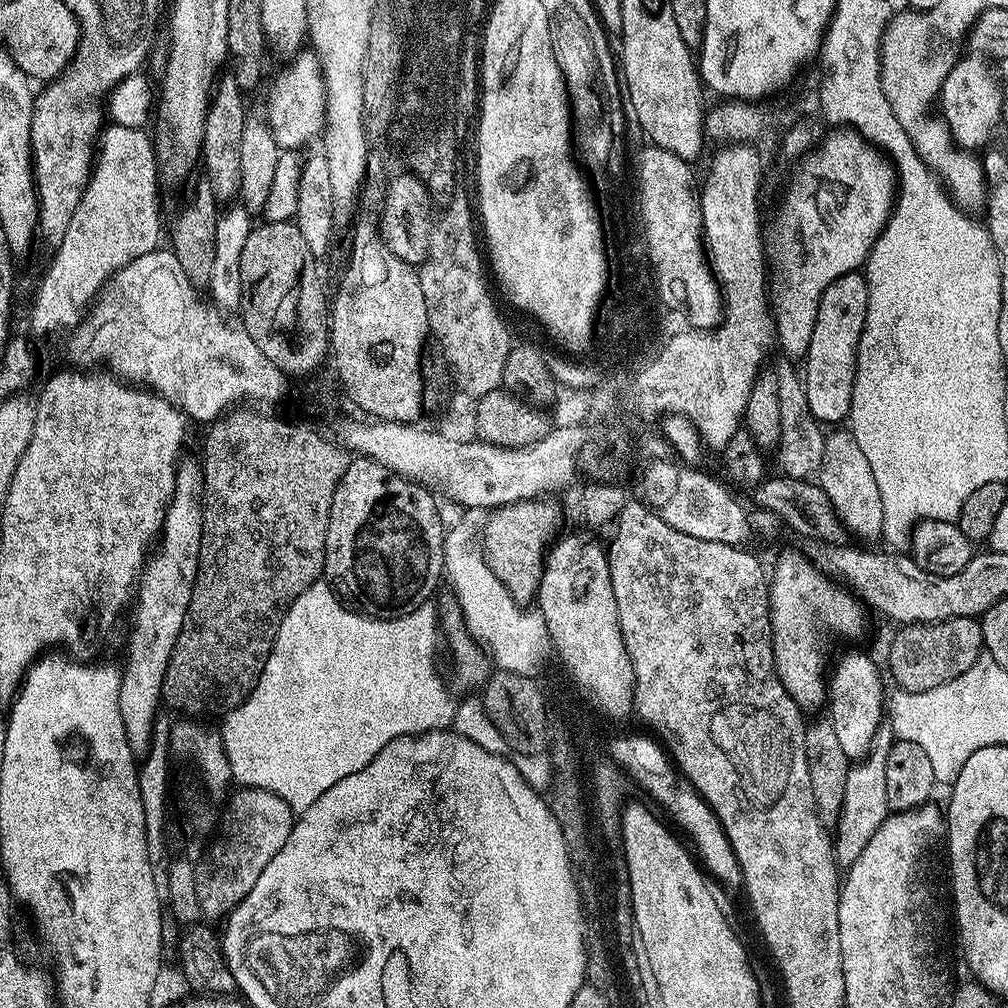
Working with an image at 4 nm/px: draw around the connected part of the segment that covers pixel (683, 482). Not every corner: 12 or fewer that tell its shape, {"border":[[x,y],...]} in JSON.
{"border":[[681,467],[648,507],[691,537],[736,547],[754,536],[720,481]]}

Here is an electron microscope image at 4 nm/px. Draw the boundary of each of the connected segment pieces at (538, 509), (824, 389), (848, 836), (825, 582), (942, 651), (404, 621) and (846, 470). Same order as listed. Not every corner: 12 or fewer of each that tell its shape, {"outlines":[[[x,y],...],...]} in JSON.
{"outlines":[[[544,498],[491,513],[495,575],[521,605],[540,591],[560,512]],[[868,277],[832,280],[802,360],[821,425],[847,421]],[[880,731],[848,769],[834,829],[837,865],[851,866],[890,815]],[[803,556],[770,576],[776,672],[802,710],[826,700],[815,624],[856,640],[863,603]],[[979,619],[906,624],[887,663],[903,692],[965,673],[982,654]],[[315,580],[223,717],[233,781],[302,814],[447,729],[435,603]],[[851,431],[824,437],[818,483],[849,533],[881,539],[882,494]]]}

